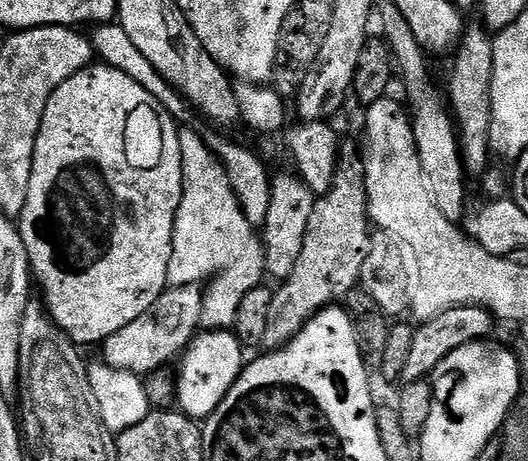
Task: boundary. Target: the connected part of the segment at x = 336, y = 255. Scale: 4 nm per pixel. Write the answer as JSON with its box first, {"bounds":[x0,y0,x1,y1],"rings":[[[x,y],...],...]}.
{"bounds":[262,141,373,352],"rings":[[[344,141],[340,145],[330,189],[317,198],[314,213],[310,213],[310,225],[306,225],[302,253],[290,277],[283,279],[273,290],[266,337],[262,344],[265,352],[278,351],[286,346],[319,311],[347,300],[348,294],[357,290],[362,265],[372,244],[373,232],[368,231],[368,227],[370,220],[364,184],[364,156],[357,144],[355,147]]]}

